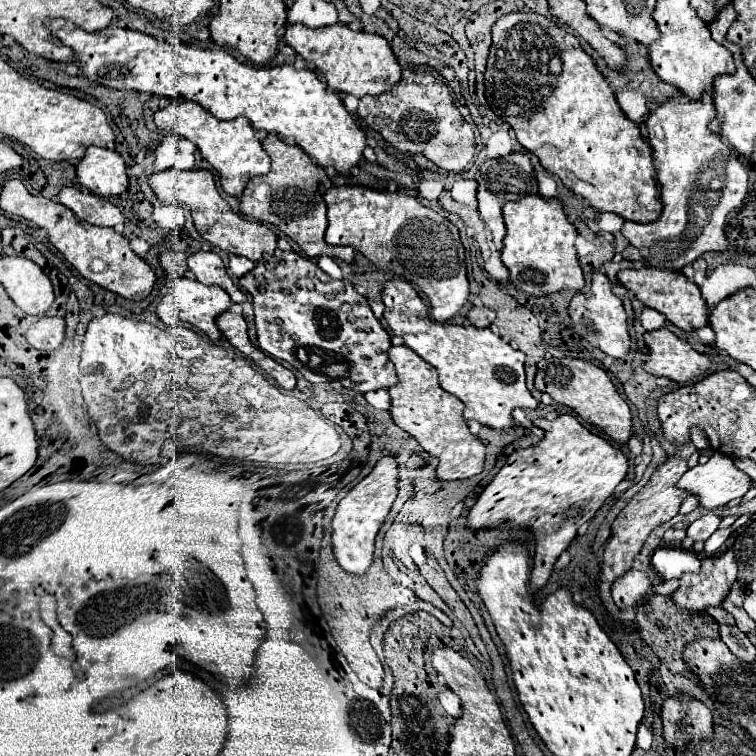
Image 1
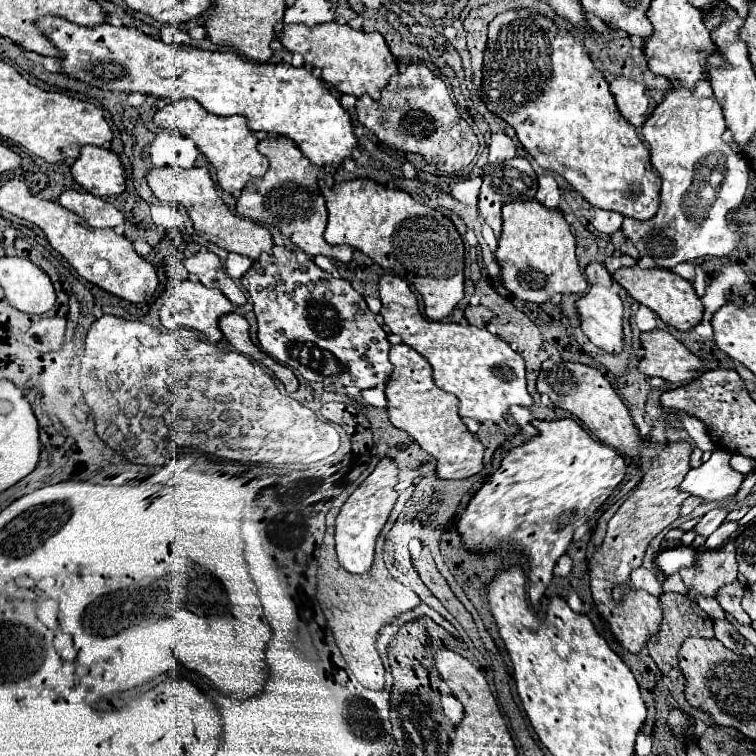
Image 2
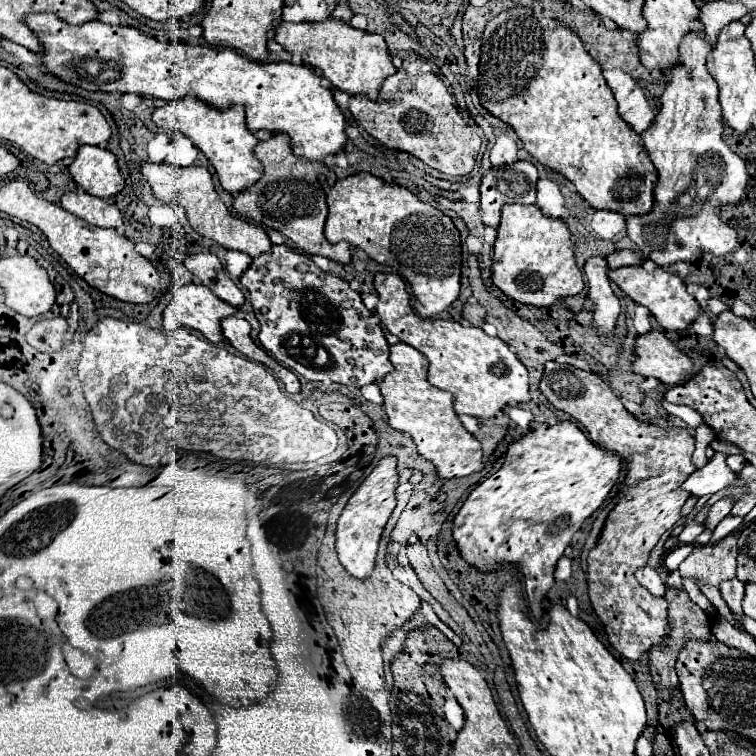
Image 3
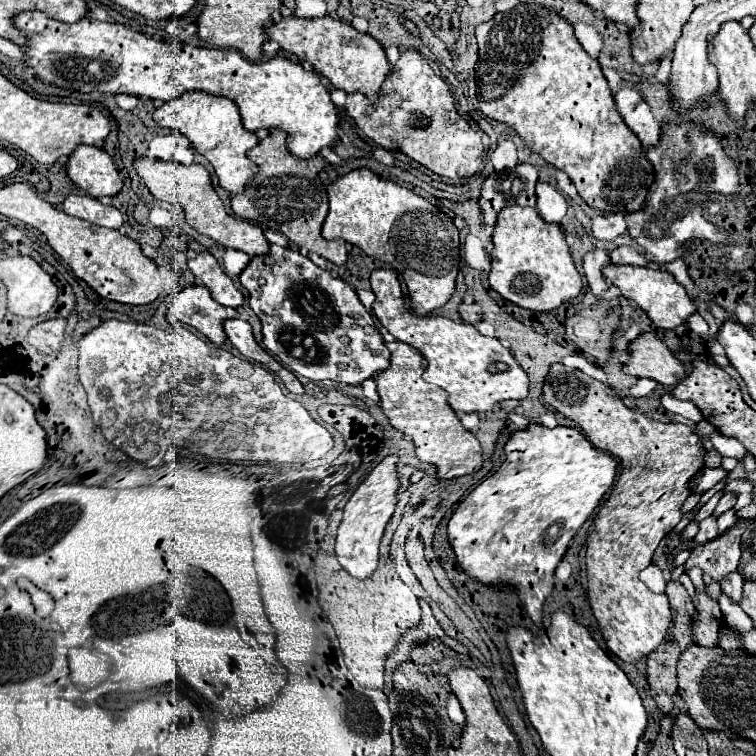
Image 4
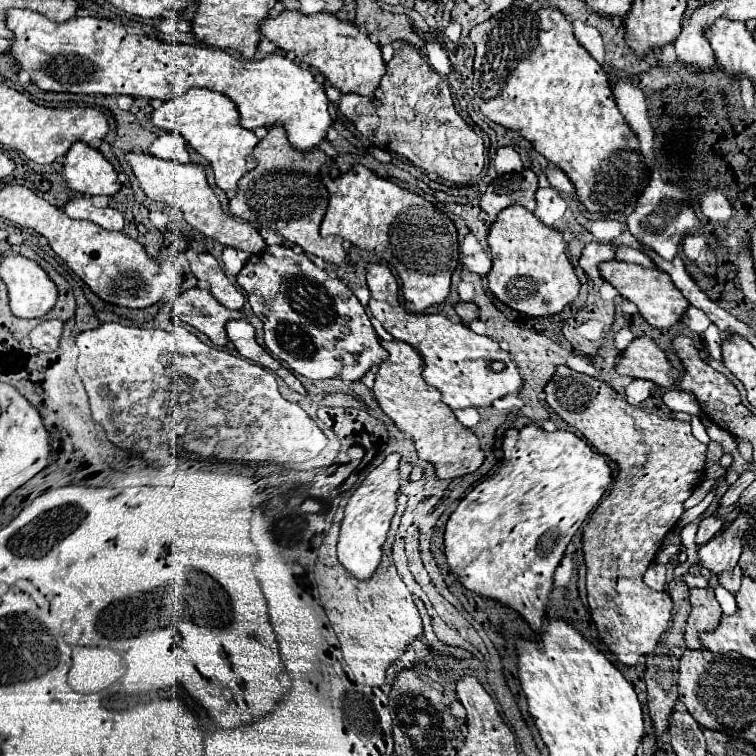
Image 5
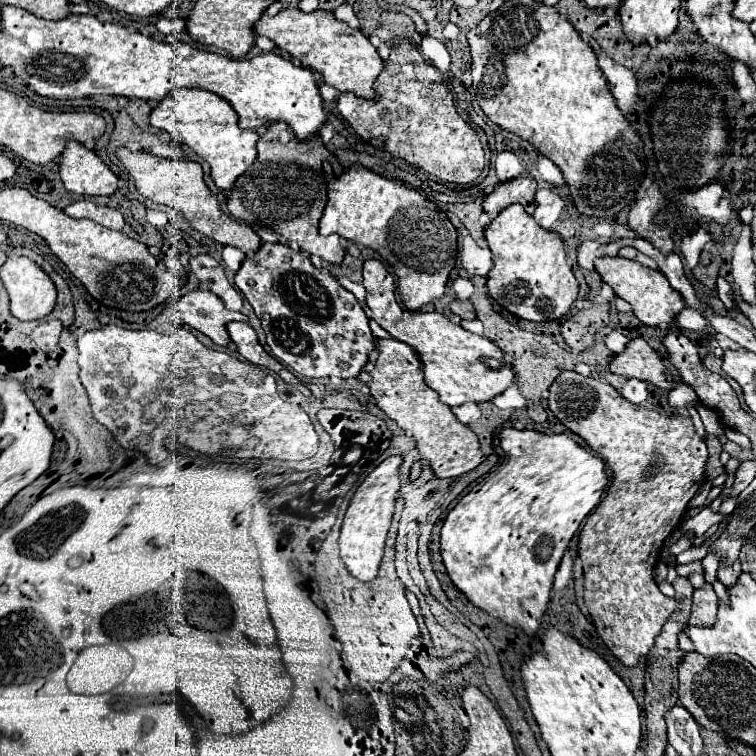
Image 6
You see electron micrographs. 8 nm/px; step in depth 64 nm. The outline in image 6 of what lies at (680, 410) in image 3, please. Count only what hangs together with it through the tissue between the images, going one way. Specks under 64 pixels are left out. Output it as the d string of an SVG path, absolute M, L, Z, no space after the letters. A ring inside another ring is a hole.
M678 384L674 390L670 390L668 404L672 408L690 408L690 406L698 404L698 396L696 396L696 392L690 386Z

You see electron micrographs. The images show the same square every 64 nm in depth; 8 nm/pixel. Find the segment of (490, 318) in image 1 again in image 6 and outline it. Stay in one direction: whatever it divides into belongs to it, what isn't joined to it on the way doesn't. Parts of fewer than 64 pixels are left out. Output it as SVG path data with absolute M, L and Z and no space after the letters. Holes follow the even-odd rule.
M452 300L450 310L454 314L458 314L460 318L464 318L464 320L474 320L476 318L476 310L474 310L470 300Z

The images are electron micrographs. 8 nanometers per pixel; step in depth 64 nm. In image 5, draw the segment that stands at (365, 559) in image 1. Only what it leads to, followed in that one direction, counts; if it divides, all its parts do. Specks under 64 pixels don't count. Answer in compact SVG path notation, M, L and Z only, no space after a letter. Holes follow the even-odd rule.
M390 454L378 468L374 468L364 482L356 488L350 496L344 520L338 538L338 560L340 564L358 580L368 580L380 564L380 550L386 540L386 532L390 528L390 520L396 512L396 498L400 488L400 474L398 474L400 454Z

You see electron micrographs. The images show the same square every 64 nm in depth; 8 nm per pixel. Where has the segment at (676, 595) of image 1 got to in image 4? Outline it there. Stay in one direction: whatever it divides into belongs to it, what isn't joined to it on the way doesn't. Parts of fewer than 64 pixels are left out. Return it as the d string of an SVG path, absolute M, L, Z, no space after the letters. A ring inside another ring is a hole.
M740 526L730 528L718 538L694 546L690 558L684 564L684 572L690 572L694 566L702 568L704 574L710 574L712 582L724 580L730 572L736 570L740 560Z

